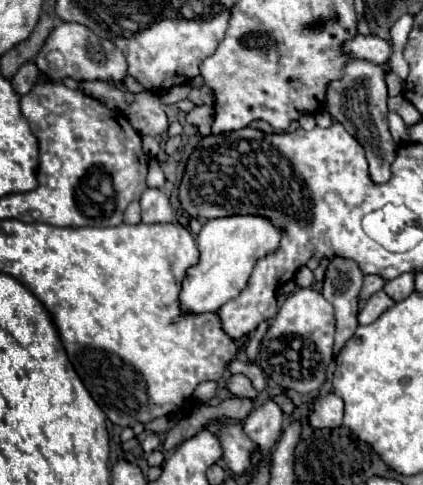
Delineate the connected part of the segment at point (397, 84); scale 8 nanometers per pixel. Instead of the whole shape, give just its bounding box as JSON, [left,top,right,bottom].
[387,72,403,96]

